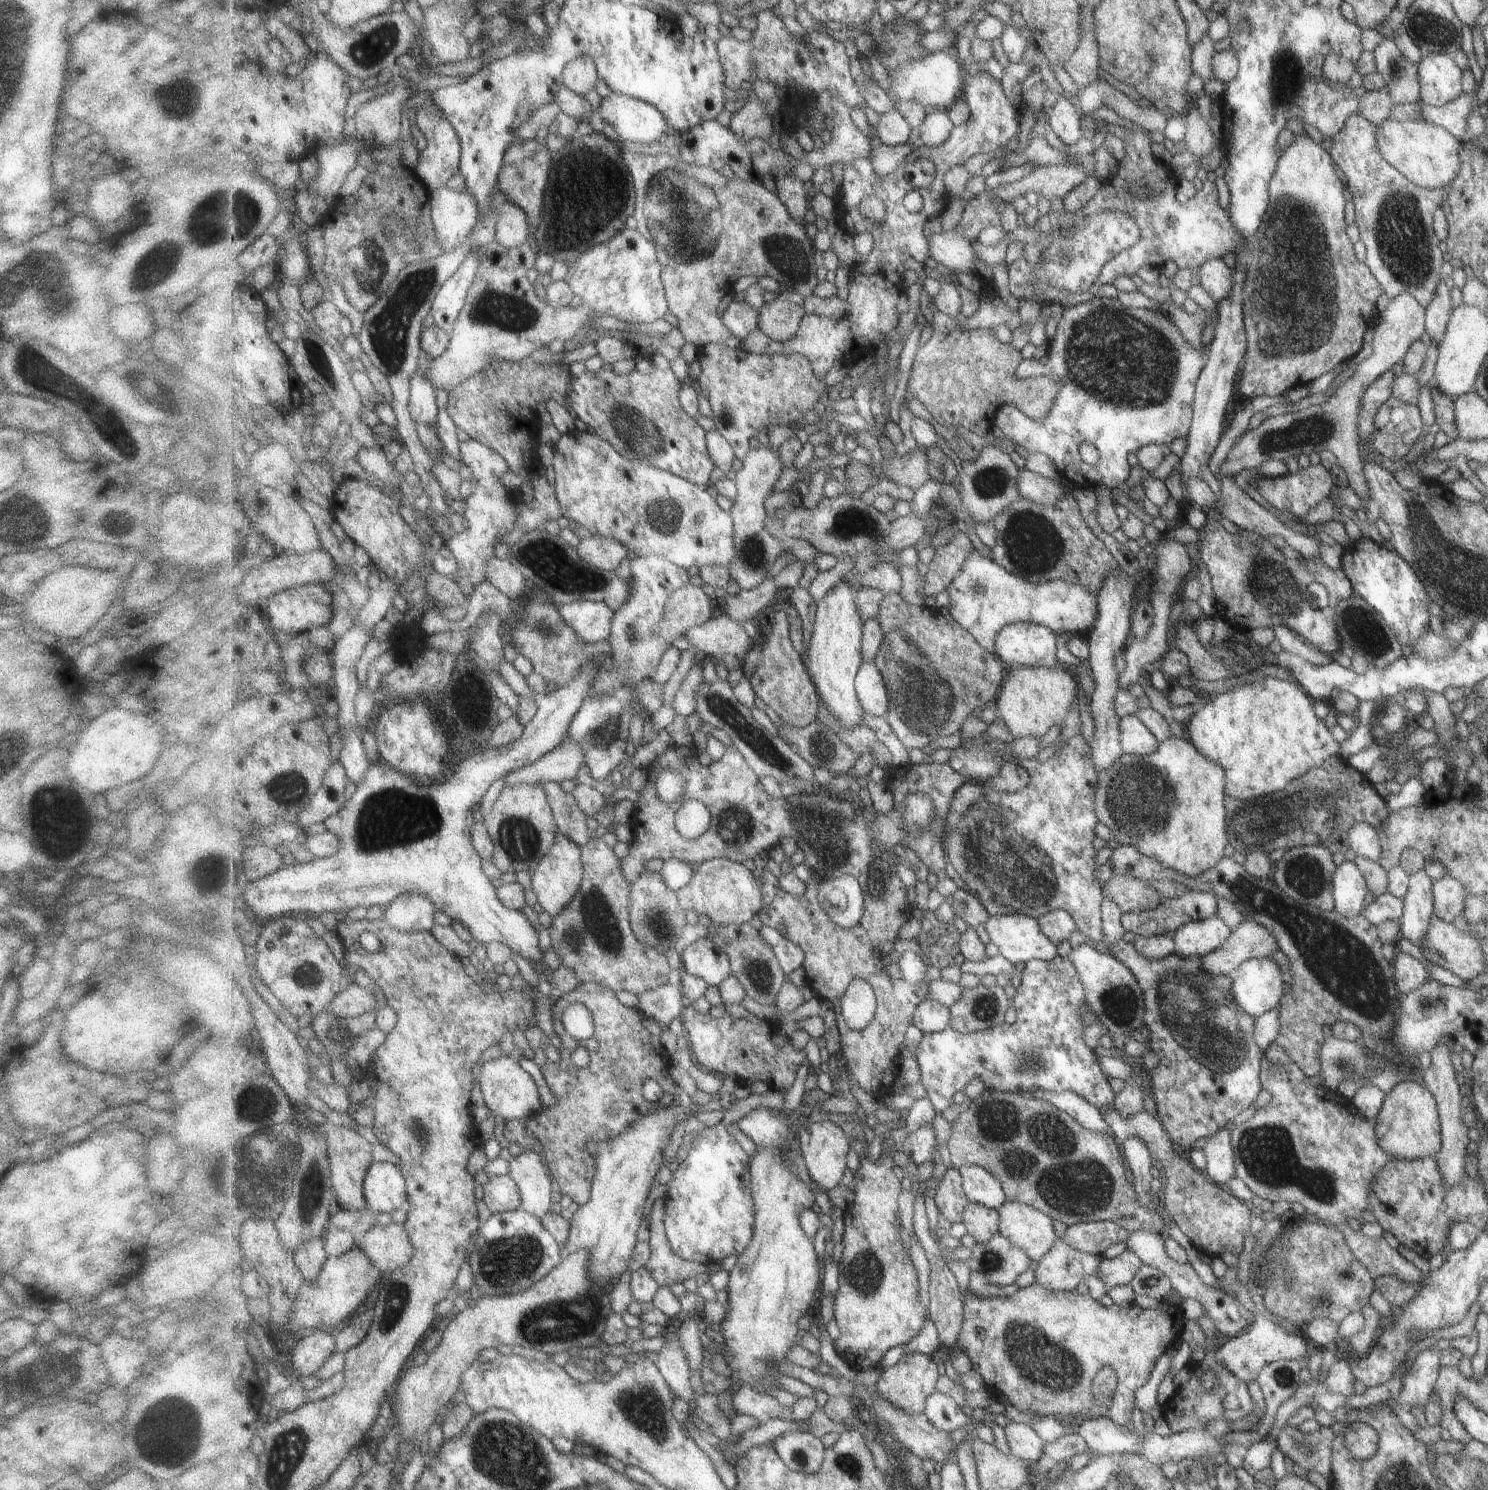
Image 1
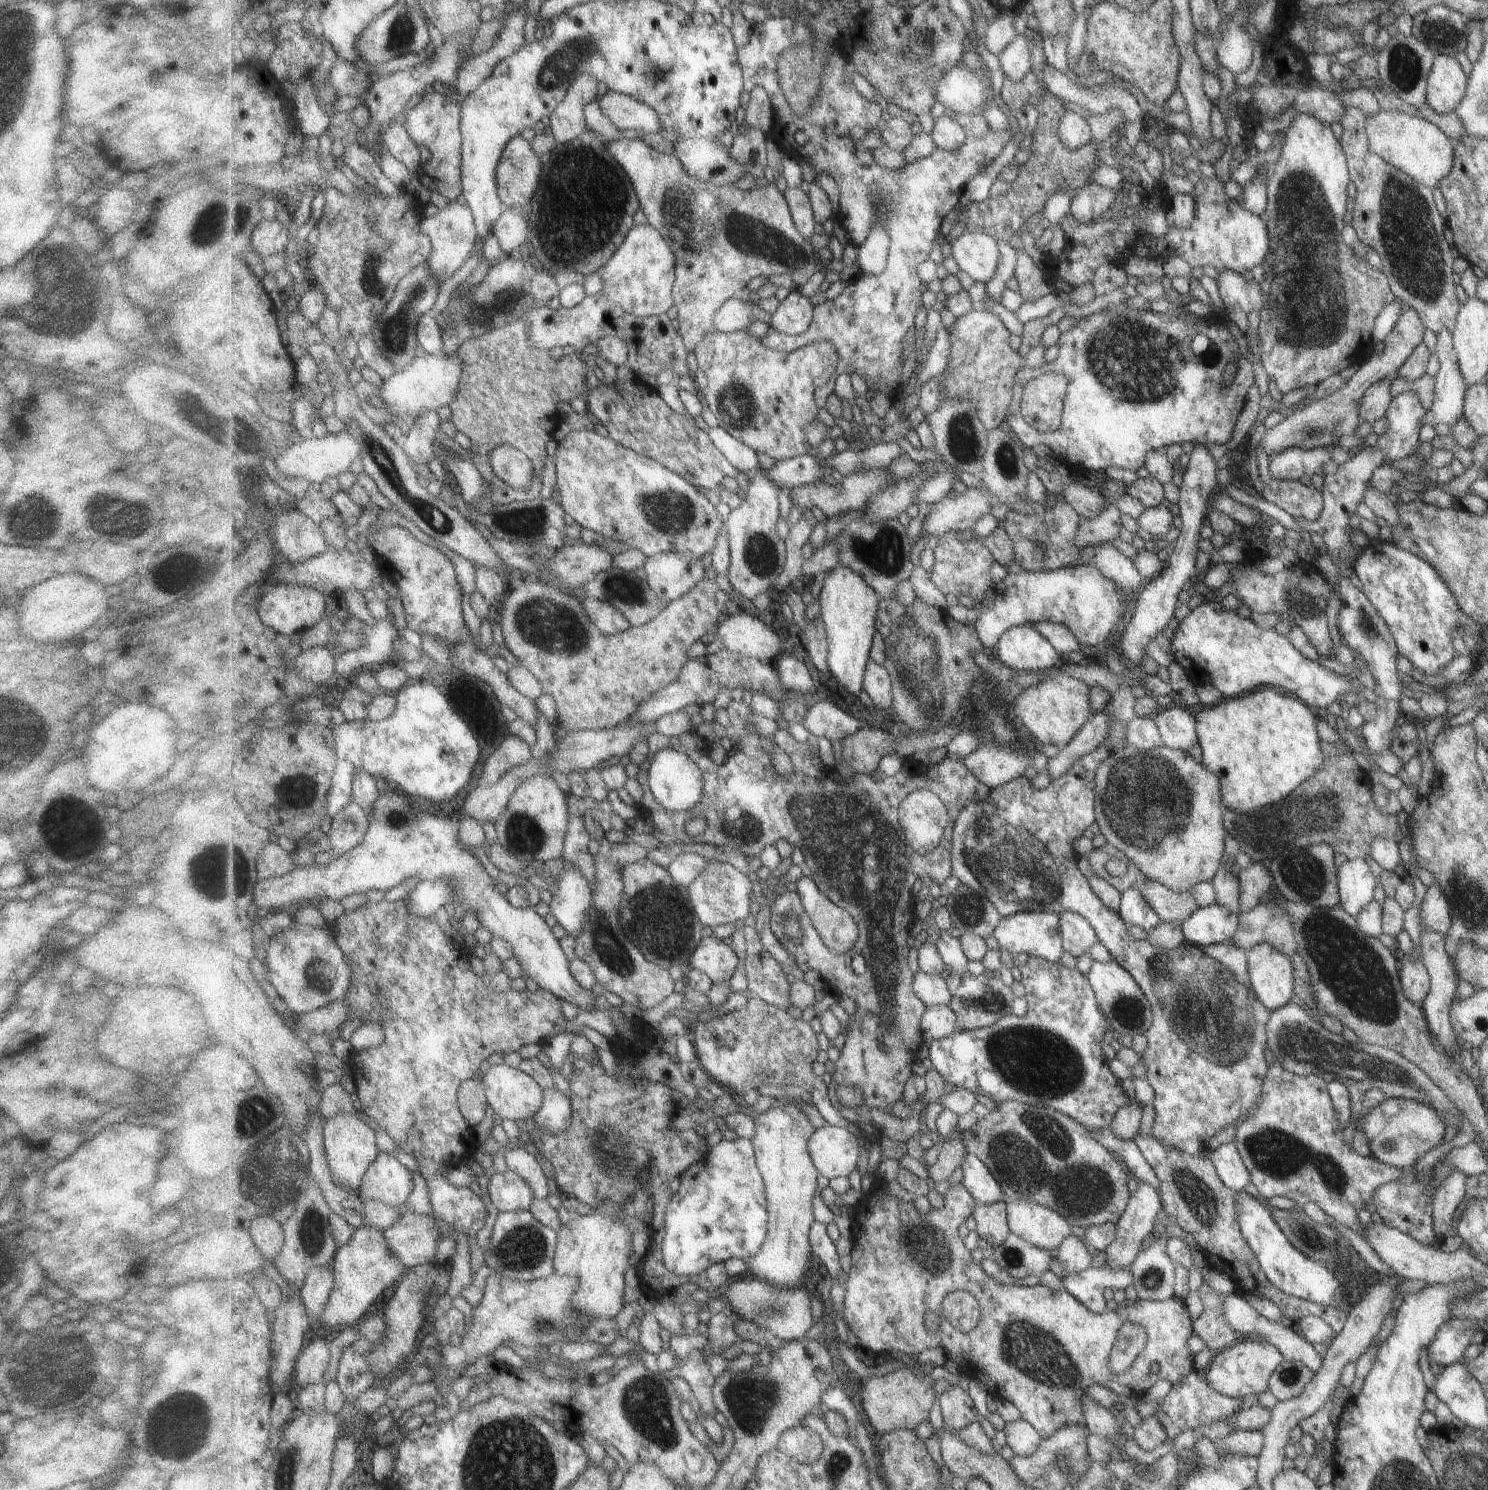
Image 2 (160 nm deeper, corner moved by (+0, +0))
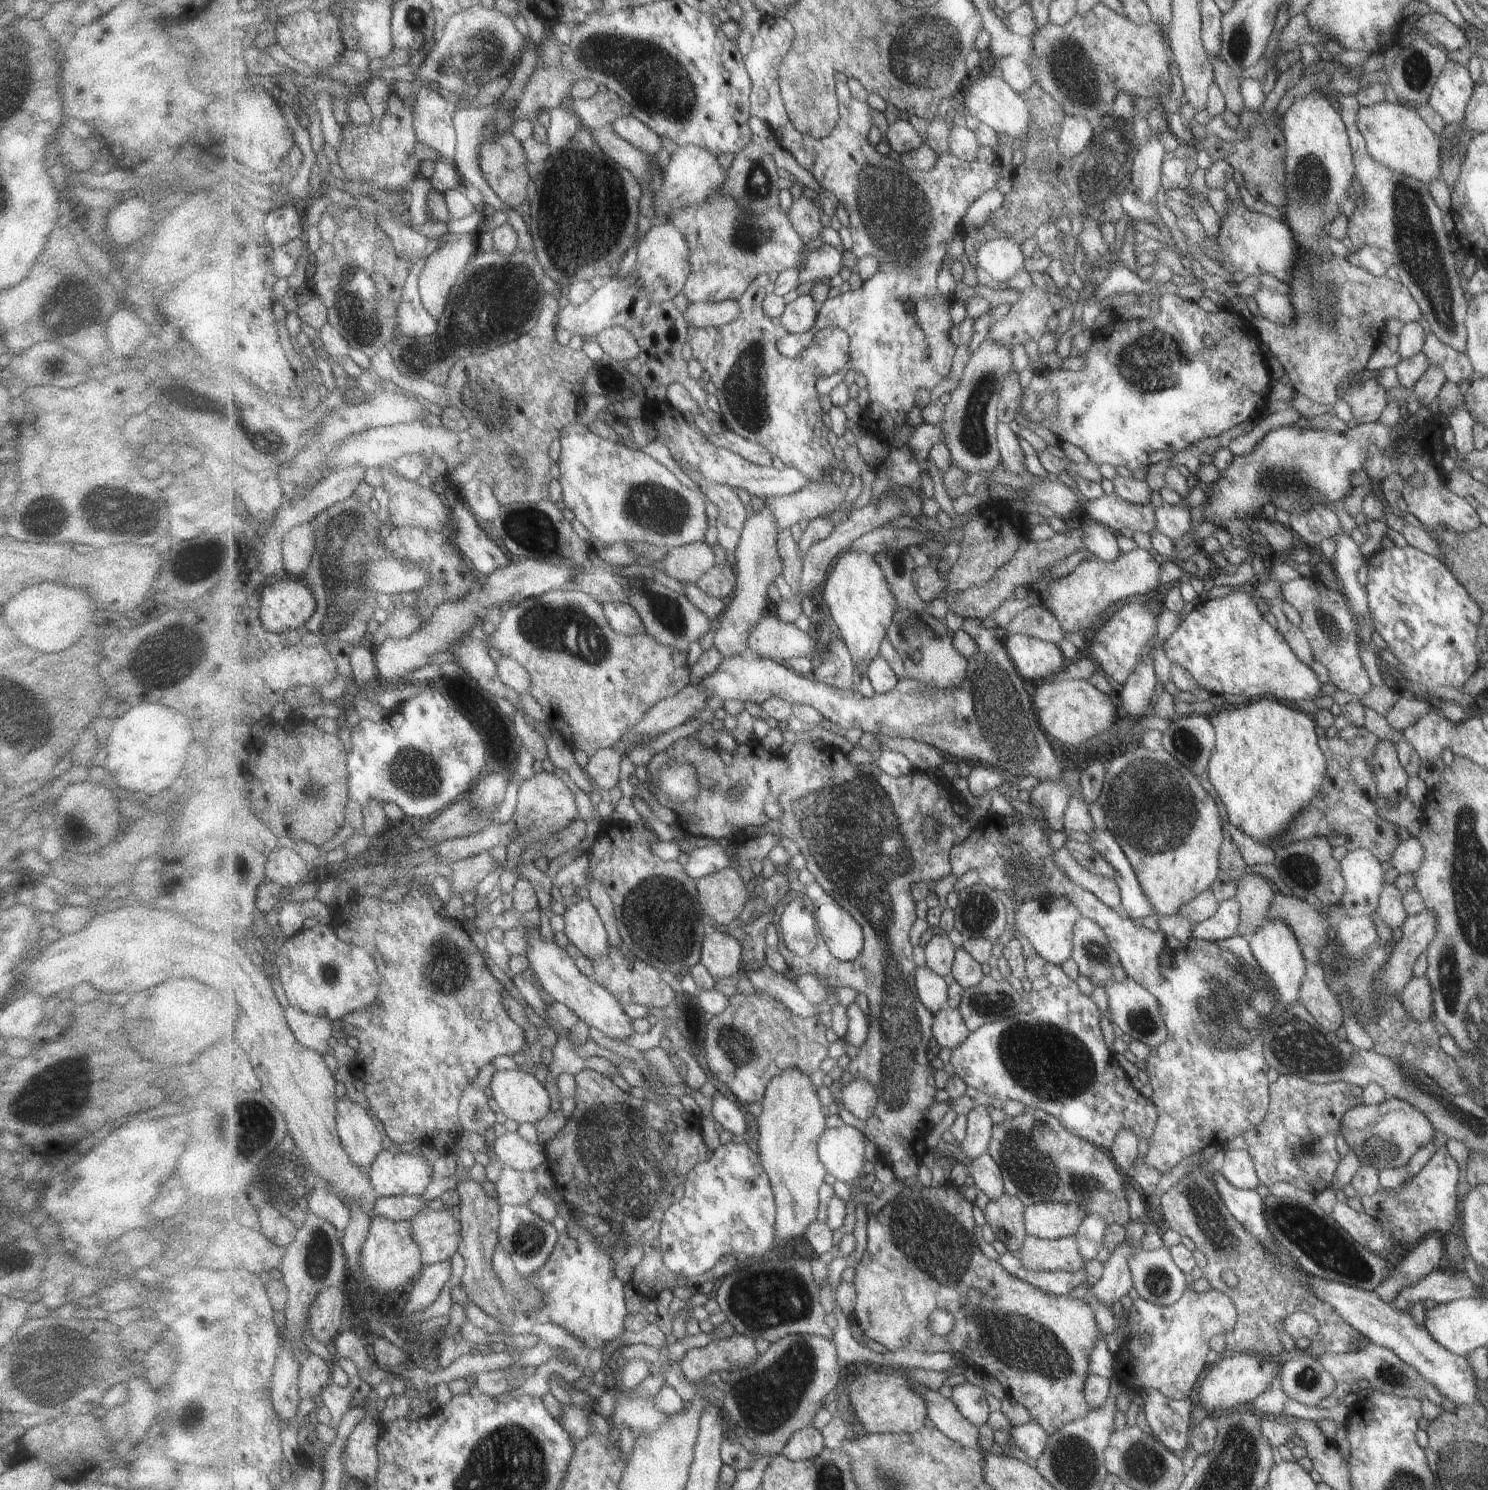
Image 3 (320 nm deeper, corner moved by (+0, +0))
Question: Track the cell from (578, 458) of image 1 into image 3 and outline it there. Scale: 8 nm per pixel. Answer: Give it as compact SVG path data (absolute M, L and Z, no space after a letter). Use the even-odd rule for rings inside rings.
M571 423L560 438L561 452L558 462L562 501L574 516L595 537L605 544L618 542L646 542L660 546L661 550L703 541L707 528L707 503L697 490L687 488L679 478L654 460L649 454L637 451L630 443L616 443L594 433L588 425Z

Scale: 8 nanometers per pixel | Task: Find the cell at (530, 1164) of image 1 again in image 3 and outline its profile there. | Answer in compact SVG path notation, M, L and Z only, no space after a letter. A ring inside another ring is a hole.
M499 1131L492 1151L504 1165L520 1171L530 1171L547 1162L544 1145L526 1140L517 1131Z

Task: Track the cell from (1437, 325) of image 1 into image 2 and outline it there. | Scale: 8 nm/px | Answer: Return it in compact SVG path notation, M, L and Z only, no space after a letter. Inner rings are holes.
M1443 329L1436 335L1434 353L1439 361L1438 371L1433 377L1433 402L1421 417L1420 424L1434 425L1441 422L1448 427L1462 418L1462 404L1468 387L1460 375L1450 330Z

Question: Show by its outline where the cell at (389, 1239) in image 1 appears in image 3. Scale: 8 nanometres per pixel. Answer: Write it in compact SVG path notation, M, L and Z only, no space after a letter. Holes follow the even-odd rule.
M436 1204L419 1211L410 1221L412 1222L412 1235L420 1244L425 1265L451 1260L451 1256L458 1252L462 1244L462 1222L459 1217L455 1218L451 1214L450 1207Z

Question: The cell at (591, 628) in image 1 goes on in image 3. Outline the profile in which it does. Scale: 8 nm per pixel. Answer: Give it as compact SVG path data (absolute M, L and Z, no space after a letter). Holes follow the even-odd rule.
M607 601L603 604L607 622L618 632L624 635L638 635L647 633L642 614L629 603Z

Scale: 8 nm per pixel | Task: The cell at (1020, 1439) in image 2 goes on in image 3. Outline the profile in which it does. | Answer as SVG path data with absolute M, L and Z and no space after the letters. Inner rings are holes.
M1037 1421L1012 1426L1011 1432L1009 1430L1007 1432L1009 1440L1013 1436L1016 1450L1022 1456L1034 1459L1038 1459L1046 1451L1051 1435Z

